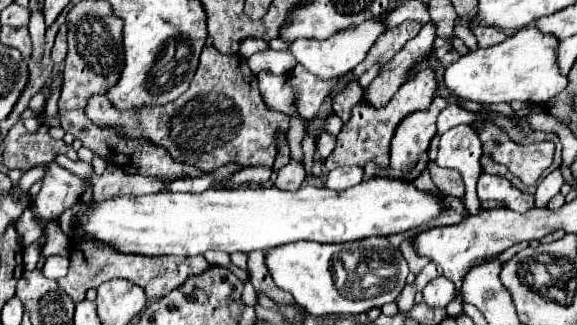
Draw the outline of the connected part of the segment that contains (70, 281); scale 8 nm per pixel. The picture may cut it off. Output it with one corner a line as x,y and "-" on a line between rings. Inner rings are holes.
82,236
82,250
80,250
80,238
78,238
78,248
74,244
72,256
70,256
70,272
66,278
62,278
58,284
60,288
74,300
82,302
86,292
90,288
98,288
100,284
114,280
114,278
126,278
140,288
146,290
146,296
150,300
158,300
172,292
172,288
178,288
188,280
188,276
198,276
200,272
212,268
204,256
194,256
194,258
182,258
182,256
134,256
134,254
122,254
112,248
102,248
98,242
84,238

